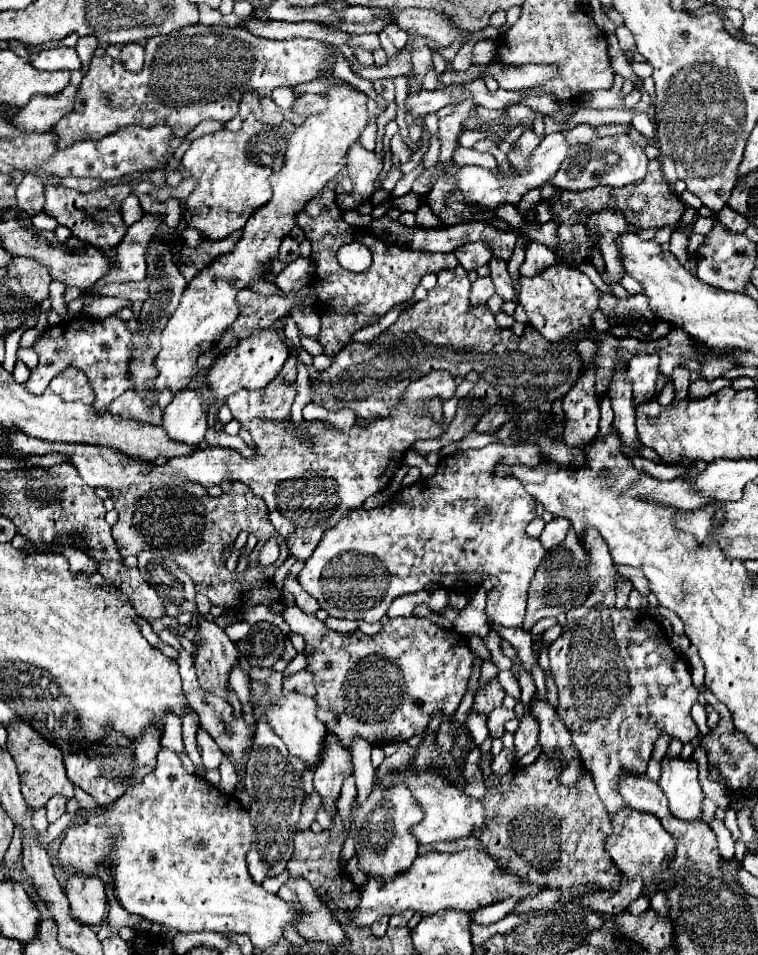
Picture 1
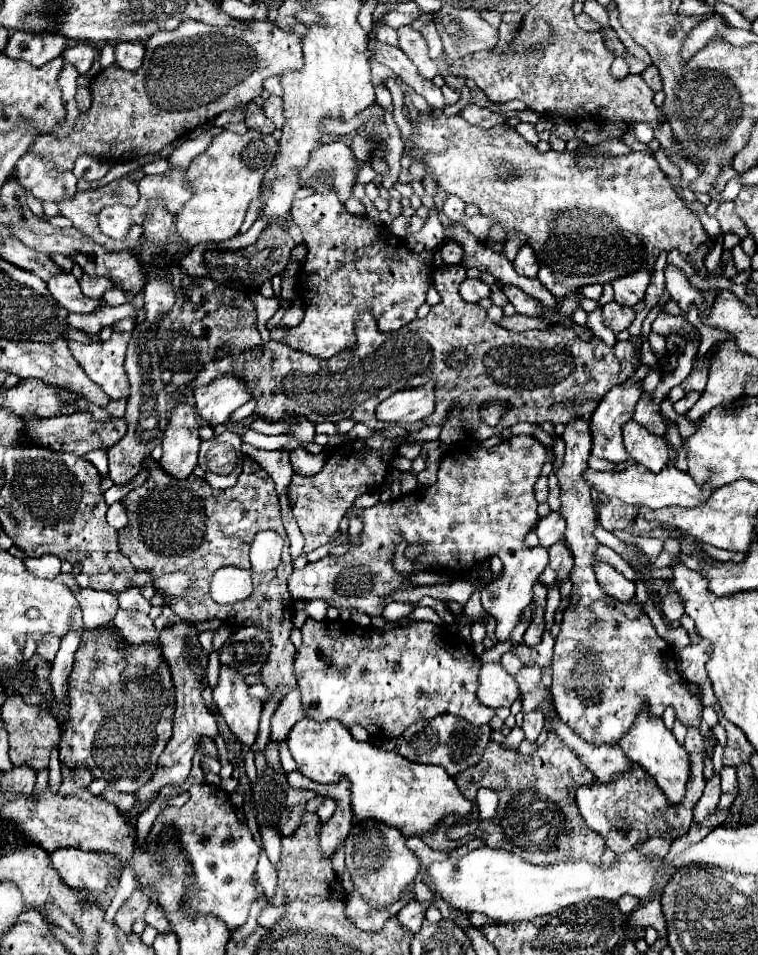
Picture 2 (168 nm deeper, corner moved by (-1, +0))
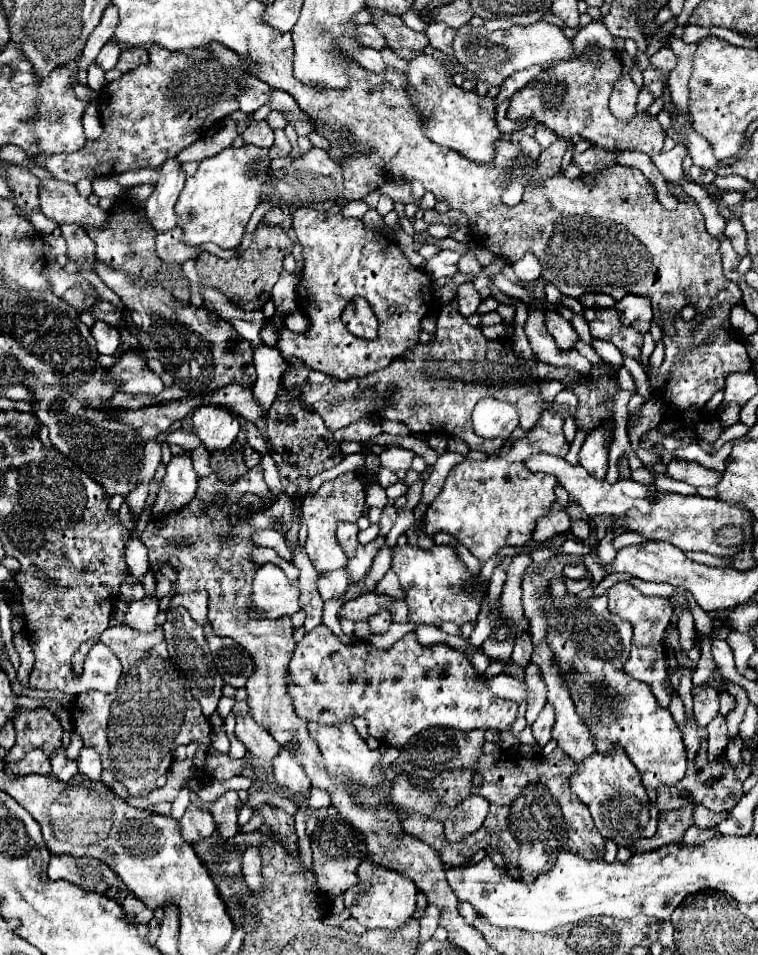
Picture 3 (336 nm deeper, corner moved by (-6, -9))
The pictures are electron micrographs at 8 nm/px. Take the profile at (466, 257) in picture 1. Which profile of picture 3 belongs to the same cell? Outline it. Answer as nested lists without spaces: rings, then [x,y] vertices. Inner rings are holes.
[[[440,250],[436,256],[432,256],[428,260],[426,270],[430,272],[430,276],[434,280],[442,278],[442,276],[454,276],[456,274],[456,252],[452,250]]]

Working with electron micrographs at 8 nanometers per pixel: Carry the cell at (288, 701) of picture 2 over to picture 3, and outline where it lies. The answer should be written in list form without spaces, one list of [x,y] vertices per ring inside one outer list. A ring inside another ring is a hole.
[[[282,748],[282,752],[272,760],[272,766],[274,778],[282,790],[286,790],[290,796],[306,796],[310,790],[308,776],[288,748]]]

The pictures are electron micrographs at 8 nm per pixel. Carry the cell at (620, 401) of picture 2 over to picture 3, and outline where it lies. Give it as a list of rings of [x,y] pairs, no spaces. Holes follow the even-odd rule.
[[[596,428],[594,432],[588,434],[580,454],[578,454],[578,464],[588,470],[594,478],[604,478],[608,472],[608,438],[604,428]]]

